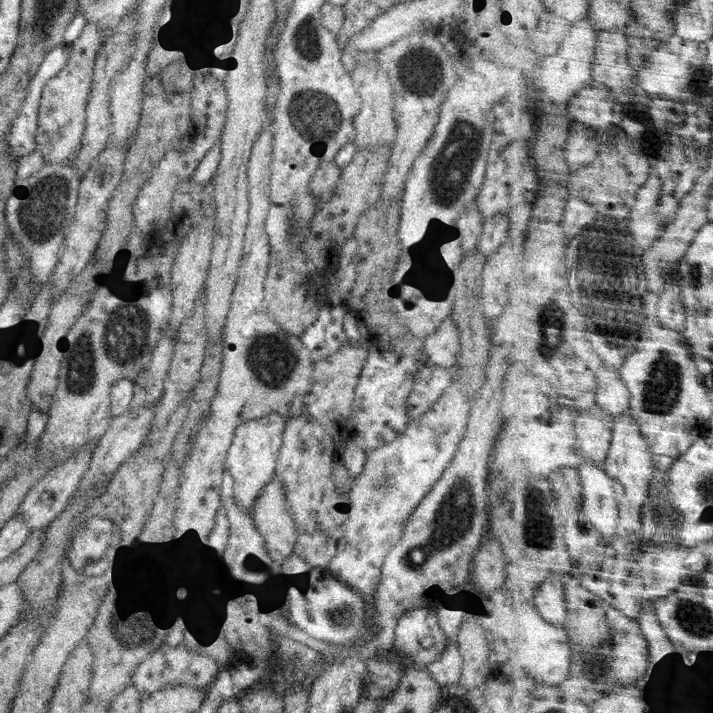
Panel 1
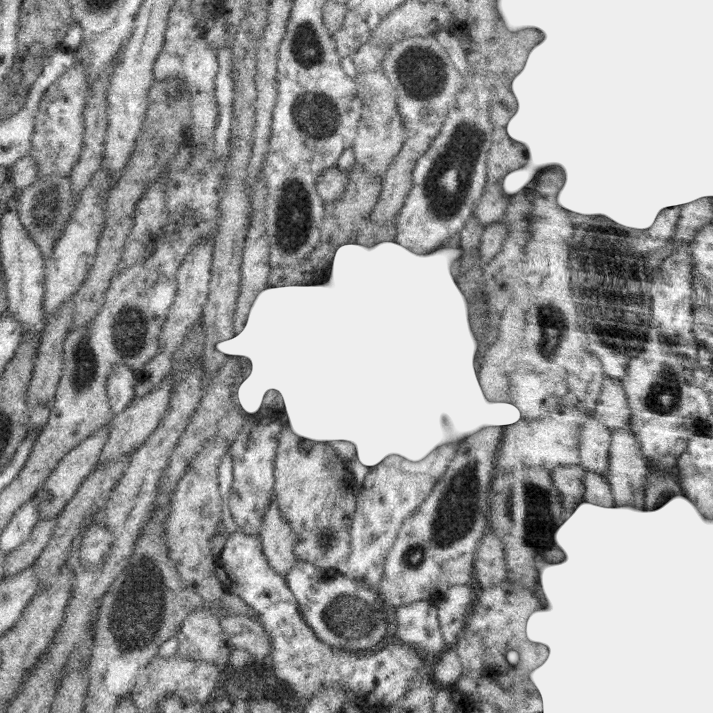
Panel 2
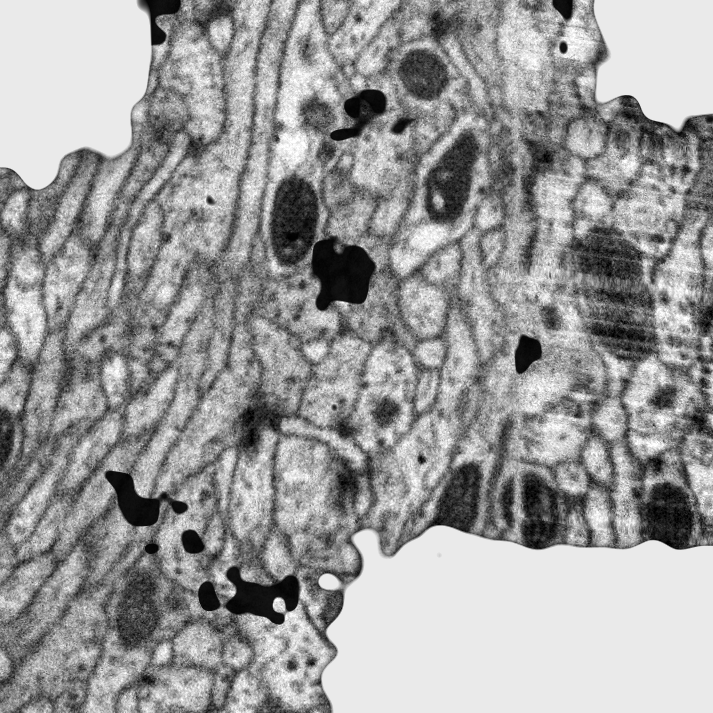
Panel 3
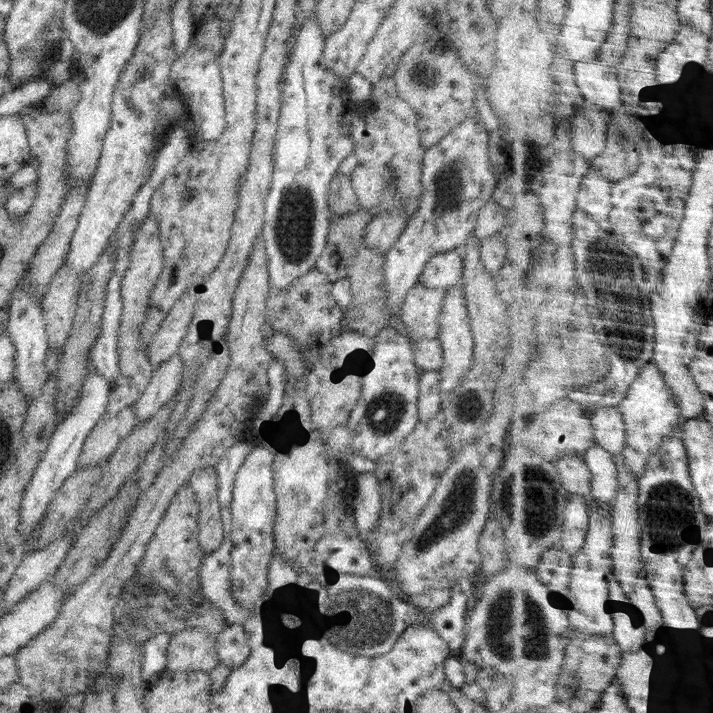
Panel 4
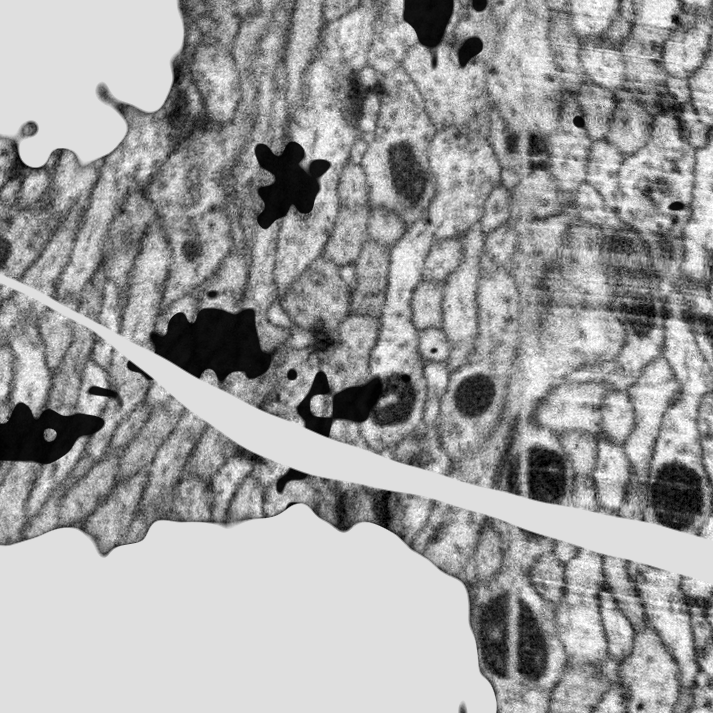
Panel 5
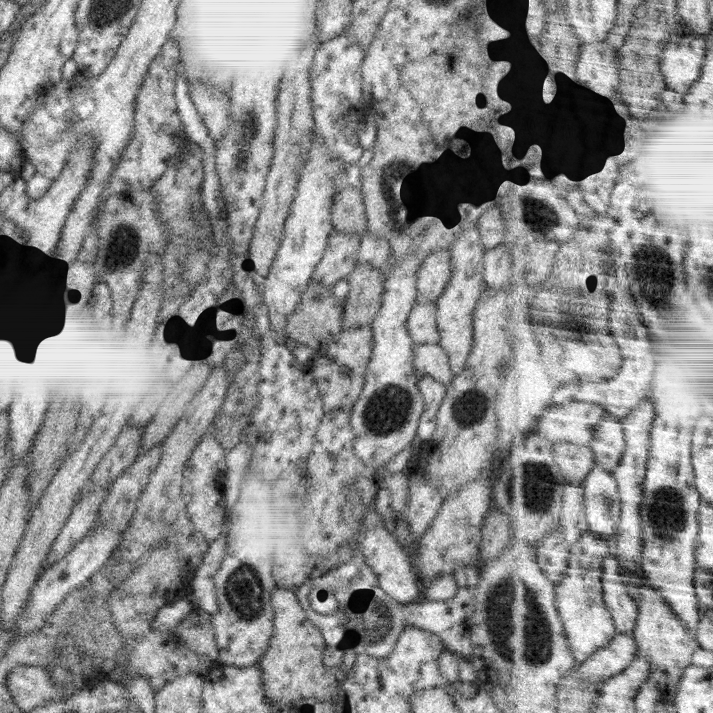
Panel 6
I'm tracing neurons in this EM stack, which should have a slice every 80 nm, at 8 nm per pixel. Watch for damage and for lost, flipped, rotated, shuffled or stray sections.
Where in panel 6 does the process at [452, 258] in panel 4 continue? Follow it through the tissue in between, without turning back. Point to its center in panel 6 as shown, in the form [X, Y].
[435, 272]

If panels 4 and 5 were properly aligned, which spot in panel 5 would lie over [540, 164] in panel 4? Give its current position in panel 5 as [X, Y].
[546, 149]

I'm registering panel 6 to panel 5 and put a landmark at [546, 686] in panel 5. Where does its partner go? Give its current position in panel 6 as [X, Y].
[552, 672]

